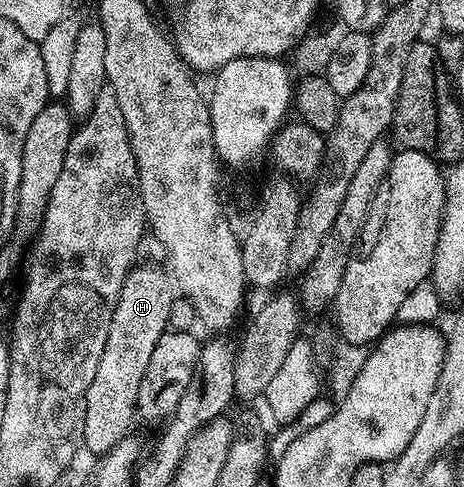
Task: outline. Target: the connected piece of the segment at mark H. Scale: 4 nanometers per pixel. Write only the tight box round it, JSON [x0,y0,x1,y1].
[84,265,176,456]

